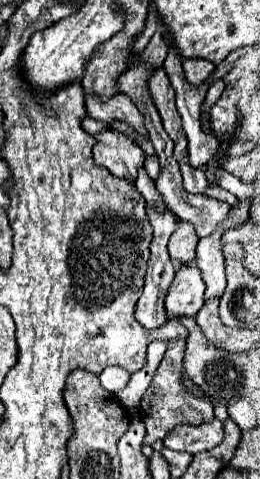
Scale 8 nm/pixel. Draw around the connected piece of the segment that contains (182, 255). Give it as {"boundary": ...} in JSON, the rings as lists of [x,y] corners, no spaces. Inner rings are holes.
{"boundary":[[[180,221],[176,233],[172,233],[170,243],[168,243],[168,251],[170,251],[172,261],[176,265],[192,263],[196,243],[198,243],[198,237],[196,237],[196,231],[194,231],[194,225],[188,223],[188,221]],[[182,223],[186,223],[186,225],[182,225]]]}

